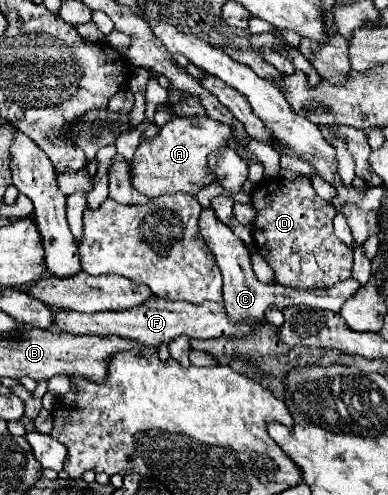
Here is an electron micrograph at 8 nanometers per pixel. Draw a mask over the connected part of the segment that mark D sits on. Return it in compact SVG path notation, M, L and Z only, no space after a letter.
M309 177L263 179L251 193L251 203L259 211L253 223L253 239L259 253L275 271L275 281L285 287L319 289L333 287L351 277L353 251L335 237L333 217L335 207L323 201Z

